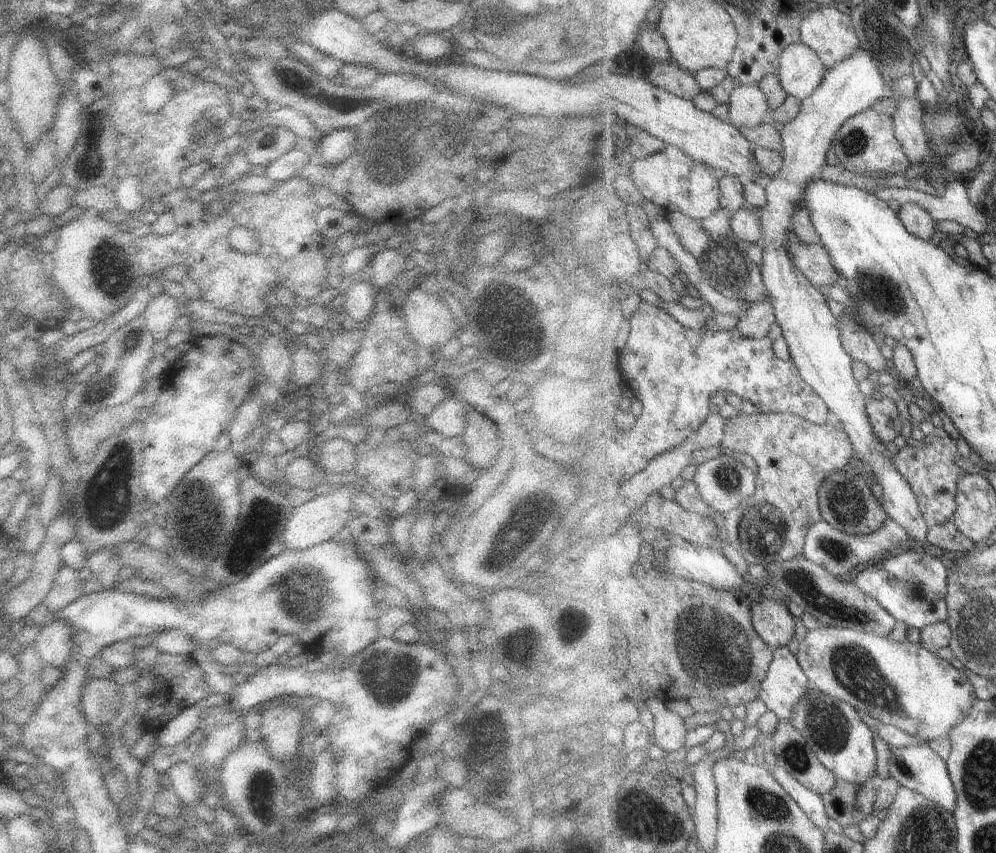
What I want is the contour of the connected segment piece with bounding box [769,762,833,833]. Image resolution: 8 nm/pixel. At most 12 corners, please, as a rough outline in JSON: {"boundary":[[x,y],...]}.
{"boundary":[[778,762],[772,776],[803,806],[820,828],[833,821],[822,795],[806,788]]}

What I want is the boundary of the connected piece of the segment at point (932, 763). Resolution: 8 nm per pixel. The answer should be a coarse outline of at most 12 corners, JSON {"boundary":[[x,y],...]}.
{"boundary":[[929,744],[892,748],[902,787],[956,812],[948,762]]}

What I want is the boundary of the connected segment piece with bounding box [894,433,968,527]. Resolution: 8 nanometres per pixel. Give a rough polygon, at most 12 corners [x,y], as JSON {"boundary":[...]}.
{"boundary":[[950,433],[907,445],[896,466],[919,494],[931,527],[959,508],[968,471]]}

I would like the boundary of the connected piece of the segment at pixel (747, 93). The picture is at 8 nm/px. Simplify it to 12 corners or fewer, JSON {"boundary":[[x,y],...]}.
{"boundary":[[759,84],[731,94],[728,122],[738,128],[765,125],[771,112]]}

